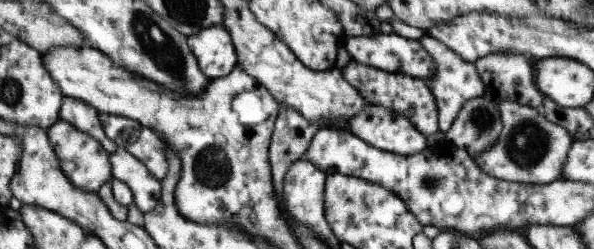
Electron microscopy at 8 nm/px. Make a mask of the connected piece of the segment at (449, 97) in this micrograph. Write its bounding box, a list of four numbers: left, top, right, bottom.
[417,35,484,132]

